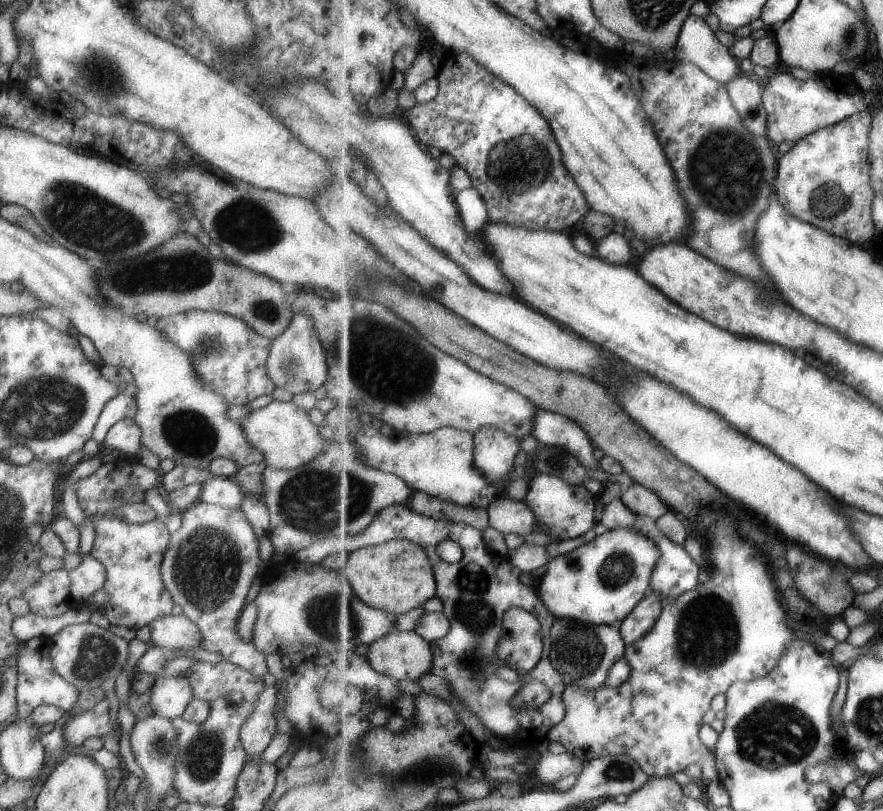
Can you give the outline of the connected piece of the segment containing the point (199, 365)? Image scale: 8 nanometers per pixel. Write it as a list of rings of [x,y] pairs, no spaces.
[[[187,311],[155,320],[155,326],[173,344],[191,354],[197,374],[215,392],[222,395],[228,405],[246,405],[260,396],[272,395],[277,388],[268,377],[266,362],[270,355],[272,341],[257,334],[244,320],[213,311]]]

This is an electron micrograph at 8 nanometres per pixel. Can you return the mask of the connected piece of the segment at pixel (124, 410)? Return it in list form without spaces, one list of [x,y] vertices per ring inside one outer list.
[[[129,387],[127,391],[118,394],[104,406],[99,420],[96,422],[93,439],[98,445],[102,443],[114,424],[119,421],[134,419],[136,410],[137,405],[132,394],[132,387]]]

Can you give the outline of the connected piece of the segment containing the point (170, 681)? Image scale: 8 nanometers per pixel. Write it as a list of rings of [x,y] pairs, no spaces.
[[[161,676],[151,688],[151,706],[160,717],[182,717],[195,698],[190,682],[184,676]]]

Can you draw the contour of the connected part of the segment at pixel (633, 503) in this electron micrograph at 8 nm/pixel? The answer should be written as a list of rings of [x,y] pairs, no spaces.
[[[634,482],[634,485],[624,494],[623,500],[637,514],[651,517],[656,521],[671,510],[654,490],[645,488],[638,482]]]

